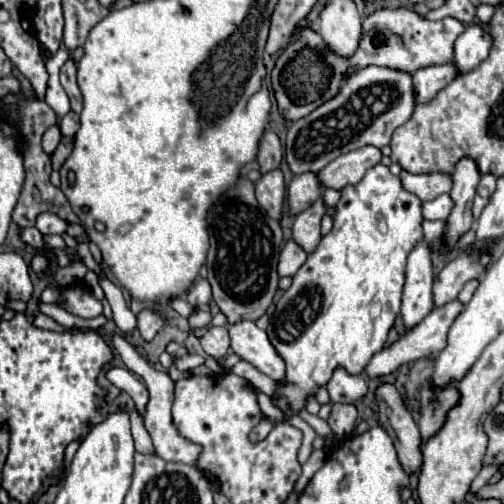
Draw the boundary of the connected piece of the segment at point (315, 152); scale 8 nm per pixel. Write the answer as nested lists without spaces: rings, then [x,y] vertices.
[[[365,67],[355,71],[337,93],[337,99],[323,103],[311,115],[297,119],[285,139],[285,161],[293,175],[317,173],[333,159],[353,149],[365,145],[385,147],[391,141],[391,135],[401,127],[415,109],[411,75],[403,71],[393,71],[387,67]]]

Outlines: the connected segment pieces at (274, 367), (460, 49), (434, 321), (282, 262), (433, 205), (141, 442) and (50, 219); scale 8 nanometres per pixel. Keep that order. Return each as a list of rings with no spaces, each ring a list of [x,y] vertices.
[[[239,321],[227,327],[231,337],[231,349],[251,365],[255,365],[261,373],[269,375],[273,381],[283,381],[285,363],[269,343],[269,337],[263,329],[255,325],[255,321]]]
[[[469,25],[465,33],[459,35],[455,41],[455,53],[453,53],[453,65],[459,75],[471,73],[481,61],[487,59],[487,53],[491,49],[489,33],[481,25]]]
[[[451,301],[451,303],[443,305],[443,307],[433,309],[419,325],[415,325],[413,329],[409,329],[407,333],[403,333],[393,345],[385,347],[385,351],[375,353],[371,357],[371,361],[369,361],[369,365],[365,367],[365,375],[369,379],[385,377],[385,375],[397,371],[405,363],[411,363],[411,361],[417,361],[417,359],[423,359],[423,357],[429,357],[429,355],[437,355],[445,347],[445,343],[447,343],[447,331],[451,327],[451,323],[455,321],[455,317],[461,313],[461,309],[463,309],[463,305],[459,301]]]
[[[293,239],[285,243],[281,255],[279,255],[279,265],[277,265],[277,273],[279,277],[293,277],[299,267],[305,263],[307,253],[303,251],[303,247],[299,247]]]
[[[447,193],[439,195],[437,199],[423,203],[423,217],[431,219],[431,221],[435,221],[435,219],[447,219],[451,207],[453,207],[451,197]]]
[[[137,411],[131,413],[131,435],[133,435],[133,441],[135,441],[135,449],[139,453],[153,453],[153,445],[151,445],[149,433],[145,431],[143,421],[137,415]]]
[[[39,215],[37,217],[37,229],[43,233],[43,235],[61,235],[65,233],[67,229],[67,223],[63,219],[59,219],[57,215]]]

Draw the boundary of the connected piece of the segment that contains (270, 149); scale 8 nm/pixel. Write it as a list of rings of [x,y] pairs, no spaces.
[[[265,129],[259,141],[259,153],[257,153],[257,163],[259,163],[261,173],[271,171],[273,167],[279,167],[281,159],[283,159],[283,151],[281,151],[279,137],[271,129]]]

